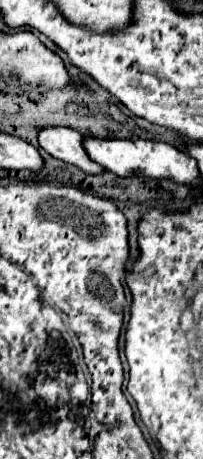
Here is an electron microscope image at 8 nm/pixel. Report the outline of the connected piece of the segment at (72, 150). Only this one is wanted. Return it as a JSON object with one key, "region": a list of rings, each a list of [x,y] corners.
{"region":[[[64,126],[44,128],[38,134],[38,142],[50,156],[64,160],[66,164],[72,164],[72,166],[84,170],[86,174],[104,174],[106,172],[104,166],[100,166],[98,162],[92,162],[92,158],[88,156],[88,152],[84,148],[84,136],[80,136],[80,132],[76,132],[72,128],[64,128]]]}

